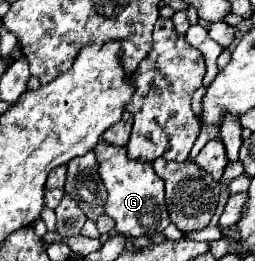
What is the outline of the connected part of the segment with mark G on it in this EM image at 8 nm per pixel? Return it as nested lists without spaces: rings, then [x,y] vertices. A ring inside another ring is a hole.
[[[104,140],[94,146],[98,158],[98,174],[106,184],[108,200],[106,200],[106,214],[114,218],[116,230],[124,236],[138,238],[138,236],[154,236],[164,232],[170,224],[166,202],[164,202],[164,180],[154,172],[152,162],[136,162],[130,160],[124,148],[116,148]]]

